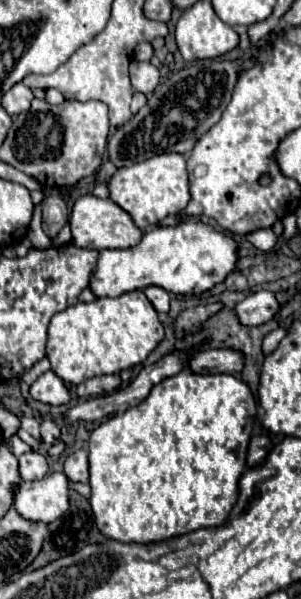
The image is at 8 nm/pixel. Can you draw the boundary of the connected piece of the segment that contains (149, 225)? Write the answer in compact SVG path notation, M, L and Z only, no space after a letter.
M169 152L137 162L135 166L117 170L109 180L109 192L111 192L111 200L119 204L123 210L127 210L143 232L153 230L159 226L159 222L165 216L181 212L191 200L185 158L181 154Z

